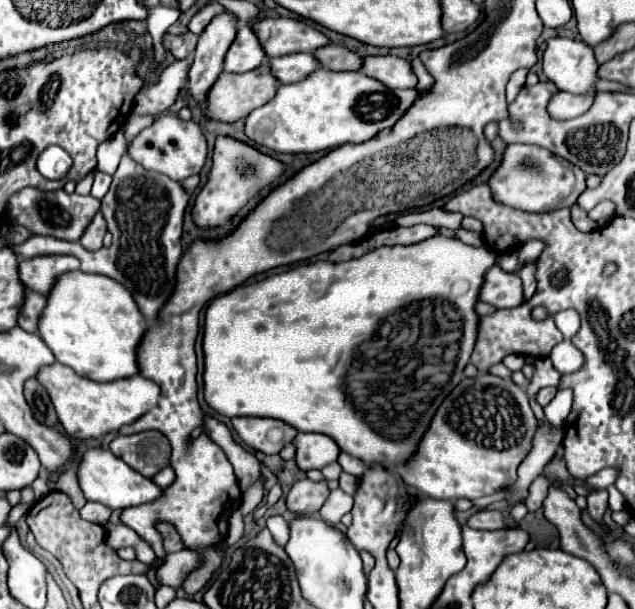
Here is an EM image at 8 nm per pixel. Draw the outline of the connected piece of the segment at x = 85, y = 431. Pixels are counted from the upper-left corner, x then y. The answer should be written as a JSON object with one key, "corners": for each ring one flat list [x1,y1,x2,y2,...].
{"corners":[[56,363,52,367,40,369,36,377,40,377,40,383,44,383,46,391,52,395,52,403,56,407,58,419,66,435,72,439,104,437,112,431,118,431,120,427,130,425,148,411,156,409,162,399,160,387,142,375,118,379,116,383,100,383,100,381,84,379,76,375,70,367]]}

